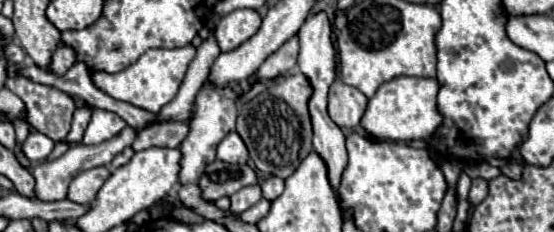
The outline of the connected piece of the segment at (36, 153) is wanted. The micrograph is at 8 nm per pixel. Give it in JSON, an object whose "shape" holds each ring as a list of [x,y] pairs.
{"shape":[[[30,133],[22,143],[22,153],[30,161],[46,159],[52,153],[52,149],[54,149],[54,141],[50,137],[44,137],[42,133]]]}

